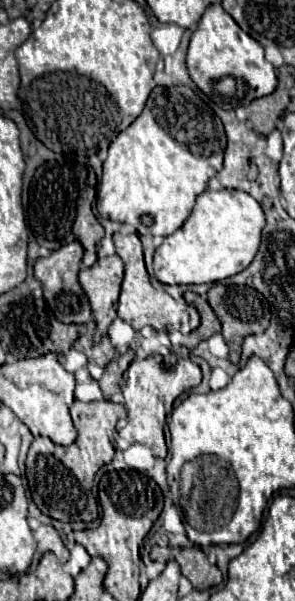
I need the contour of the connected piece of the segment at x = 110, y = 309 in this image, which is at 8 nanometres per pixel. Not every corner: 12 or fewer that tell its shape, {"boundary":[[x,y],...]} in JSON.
{"boundary":[[119,255],[79,271],[97,339],[117,317],[123,281]]}

